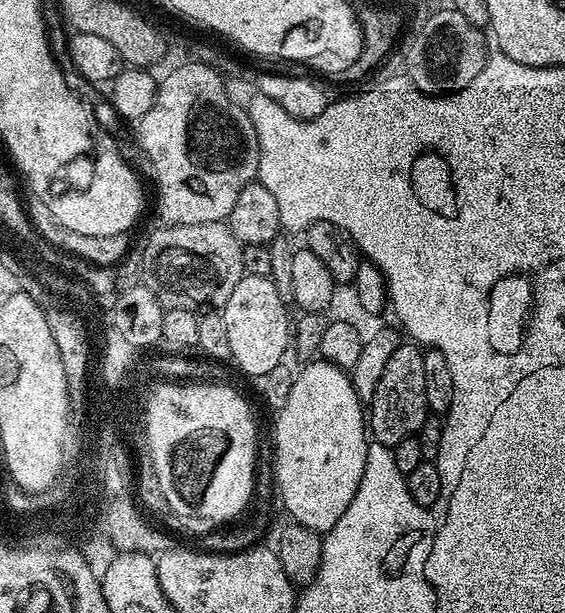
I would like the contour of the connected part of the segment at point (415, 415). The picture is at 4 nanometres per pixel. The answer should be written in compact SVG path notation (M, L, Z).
M401 342L394 354L390 354L390 362L386 362L386 370L382 370L382 379L378 381L378 390L374 390L366 408L366 424L373 441L384 443L386 447L393 449L403 439L417 435L429 420L423 361L424 352L412 342Z

